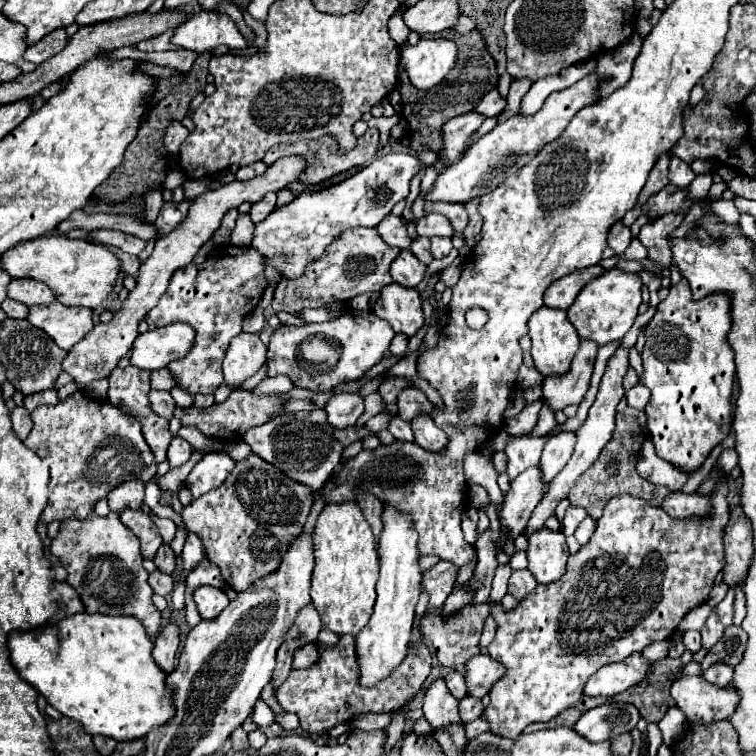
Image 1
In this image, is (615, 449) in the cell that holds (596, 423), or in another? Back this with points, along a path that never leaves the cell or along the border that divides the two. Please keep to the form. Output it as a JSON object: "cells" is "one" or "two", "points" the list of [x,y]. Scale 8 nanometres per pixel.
{"cells":"two","points":[[567,499],[570,490],[574,487],[579,477],[592,466],[598,459],[602,448],[612,439],[617,412]]}

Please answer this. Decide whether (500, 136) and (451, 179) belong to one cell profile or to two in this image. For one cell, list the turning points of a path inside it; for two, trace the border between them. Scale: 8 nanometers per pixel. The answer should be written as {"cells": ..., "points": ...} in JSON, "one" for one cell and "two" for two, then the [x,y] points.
{"cells":"one","points":[[481,162]]}

